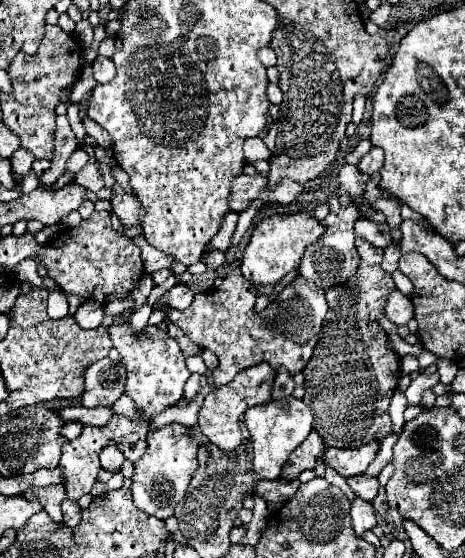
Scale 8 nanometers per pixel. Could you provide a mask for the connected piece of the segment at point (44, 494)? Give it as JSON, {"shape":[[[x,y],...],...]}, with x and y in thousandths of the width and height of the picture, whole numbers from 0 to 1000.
{"shape":[[[101,869],[101,873],[62,873],[45,887],[49,894],[75,894],[92,905],[92,912],[110,923],[118,937],[135,937],[135,919],[131,919],[131,898],[140,894],[140,876],[131,869]]]}

